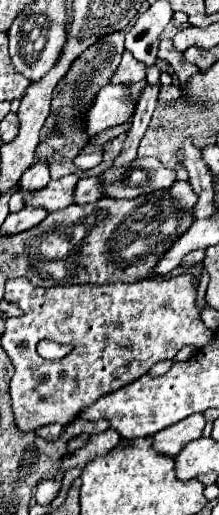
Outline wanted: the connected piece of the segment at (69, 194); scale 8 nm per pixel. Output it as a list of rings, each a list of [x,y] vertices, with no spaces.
[[[69,174],[61,180],[51,180],[41,192],[33,196],[25,196],[25,206],[41,206],[47,208],[49,212],[67,208],[75,204],[75,186],[77,186],[77,176]]]

